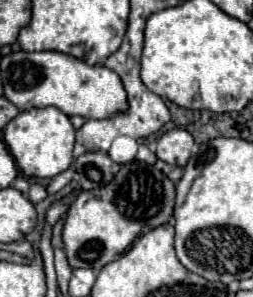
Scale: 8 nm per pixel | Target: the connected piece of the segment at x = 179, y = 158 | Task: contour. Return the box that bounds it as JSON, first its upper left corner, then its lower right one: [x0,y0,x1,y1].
[155,128,193,168]

